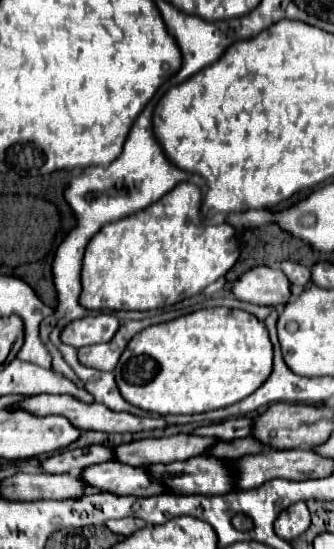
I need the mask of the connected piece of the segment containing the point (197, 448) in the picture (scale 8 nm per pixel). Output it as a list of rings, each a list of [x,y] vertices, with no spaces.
[[[164,436],[164,438],[146,438],[130,444],[120,444],[114,448],[114,460],[128,466],[144,466],[144,464],[168,464],[176,460],[188,460],[192,456],[200,456],[208,446],[212,446],[214,438],[202,436]]]

